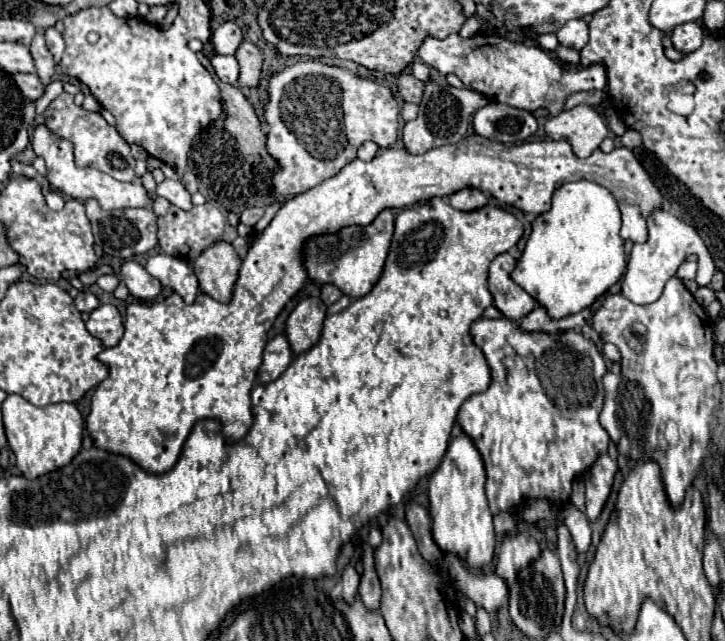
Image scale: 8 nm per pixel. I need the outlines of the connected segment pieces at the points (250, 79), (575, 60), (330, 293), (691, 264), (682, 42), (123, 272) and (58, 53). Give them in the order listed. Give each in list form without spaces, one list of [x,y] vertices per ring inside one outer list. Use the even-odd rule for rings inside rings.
[[[243,42],[239,46],[239,52],[235,54],[235,58],[241,66],[239,84],[247,86],[247,88],[257,88],[259,78],[261,78],[261,68],[263,68],[263,56],[261,56],[259,48],[251,42]]]
[[[559,46],[557,48],[557,58],[565,64],[571,64],[571,66],[577,66],[579,64],[579,52],[571,50],[571,48],[565,48],[565,46]]]
[[[327,284],[327,286],[323,286],[323,288],[321,288],[321,300],[323,300],[327,306],[335,304],[339,298],[341,298],[341,290],[339,290],[337,286]]]
[[[685,260],[677,270],[677,278],[695,280],[695,272],[697,272],[697,262],[695,260]]]
[[[685,22],[685,24],[679,24],[673,28],[671,40],[673,40],[675,50],[679,50],[683,54],[691,54],[701,46],[703,30],[697,22]]]
[[[123,262],[121,270],[119,270],[119,278],[125,282],[125,286],[129,288],[129,294],[135,300],[141,302],[151,302],[161,294],[161,284],[159,280],[155,280],[141,264],[137,262]]]
[[[51,26],[51,28],[47,28],[43,32],[43,36],[45,36],[45,42],[47,42],[47,48],[55,56],[55,62],[59,64],[61,62],[61,56],[63,56],[63,36],[61,36],[61,32]]]

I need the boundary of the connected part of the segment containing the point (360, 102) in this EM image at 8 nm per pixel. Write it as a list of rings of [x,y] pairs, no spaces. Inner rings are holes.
[[[311,60],[311,62],[299,62],[299,64],[293,64],[281,72],[277,72],[271,82],[269,82],[269,104],[265,108],[265,118],[267,118],[267,124],[269,124],[269,134],[267,134],[267,150],[271,152],[271,156],[281,164],[281,170],[273,176],[273,192],[279,194],[279,196],[295,196],[295,194],[301,194],[301,192],[307,192],[311,188],[315,188],[317,184],[321,184],[323,180],[335,176],[345,164],[353,162],[357,158],[357,148],[365,142],[365,140],[371,140],[375,142],[379,148],[389,148],[395,144],[397,140],[397,128],[399,128],[399,106],[391,94],[389,88],[381,86],[381,84],[375,84],[367,78],[359,78],[357,74],[351,74],[349,70],[343,70],[343,68],[335,68],[335,66],[327,66],[323,62],[317,62],[317,60]]]

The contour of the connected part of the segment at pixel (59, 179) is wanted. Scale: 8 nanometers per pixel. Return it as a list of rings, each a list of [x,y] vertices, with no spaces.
[[[39,124],[33,132],[33,150],[37,156],[43,156],[47,162],[47,180],[53,188],[63,192],[69,198],[89,200],[95,198],[103,210],[113,208],[147,208],[153,200],[153,196],[143,188],[143,184],[137,182],[119,182],[95,168],[77,168],[73,162],[73,146],[69,142],[61,142],[63,138],[55,136],[45,124]]]

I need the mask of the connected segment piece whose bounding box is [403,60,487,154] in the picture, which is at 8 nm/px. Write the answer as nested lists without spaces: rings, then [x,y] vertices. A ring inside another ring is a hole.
[[[415,60],[411,64],[411,68],[413,68],[413,74],[419,80],[423,80],[427,86],[425,86],[423,100],[419,104],[417,118],[403,126],[405,150],[411,154],[423,154],[431,148],[439,148],[445,144],[457,144],[467,134],[471,114],[475,114],[475,110],[485,106],[487,98],[475,90],[459,90],[455,86],[449,86],[447,82],[429,82],[431,80],[431,68],[421,60]]]

